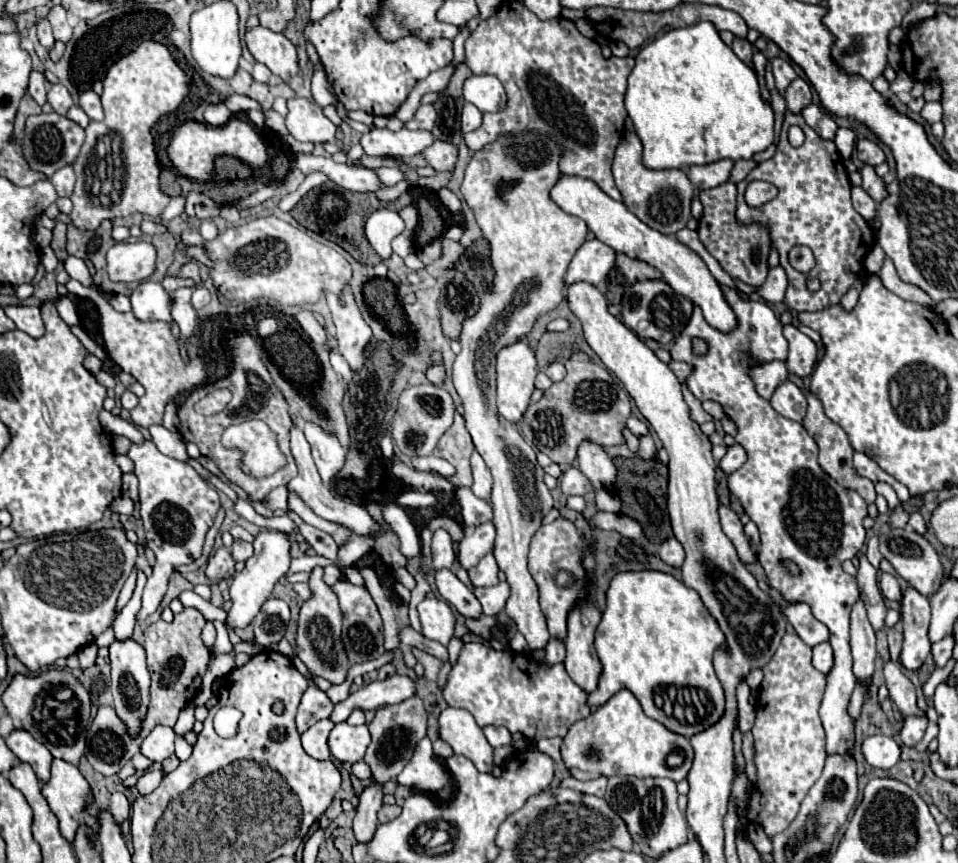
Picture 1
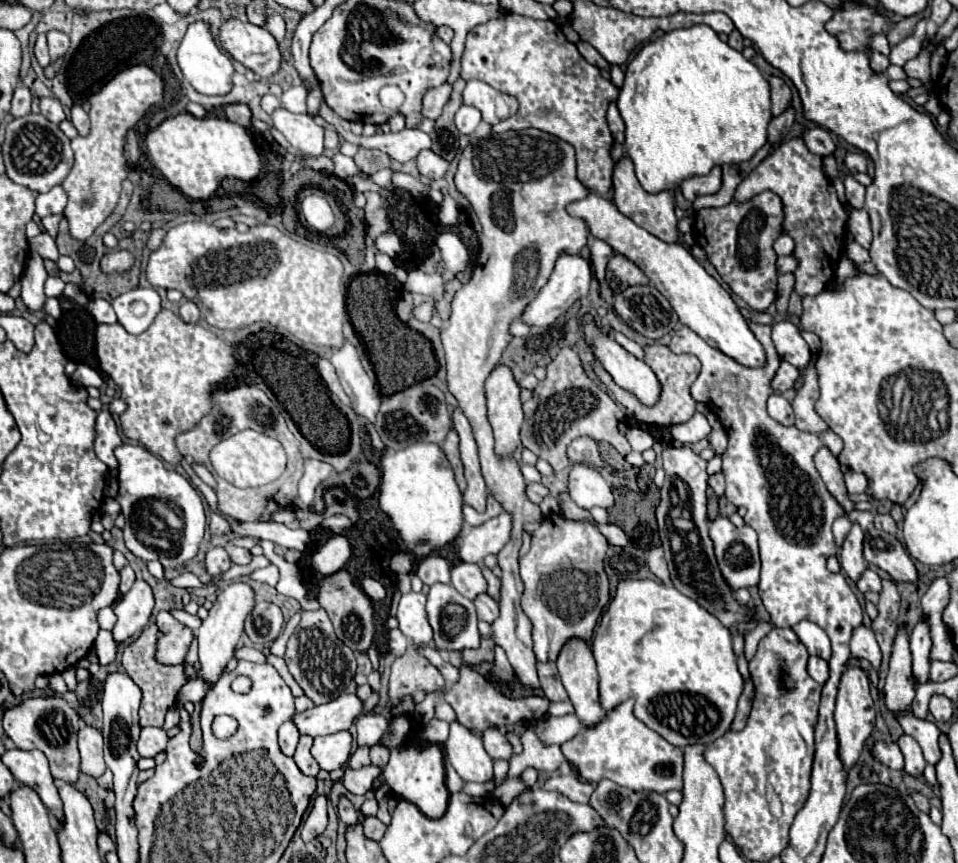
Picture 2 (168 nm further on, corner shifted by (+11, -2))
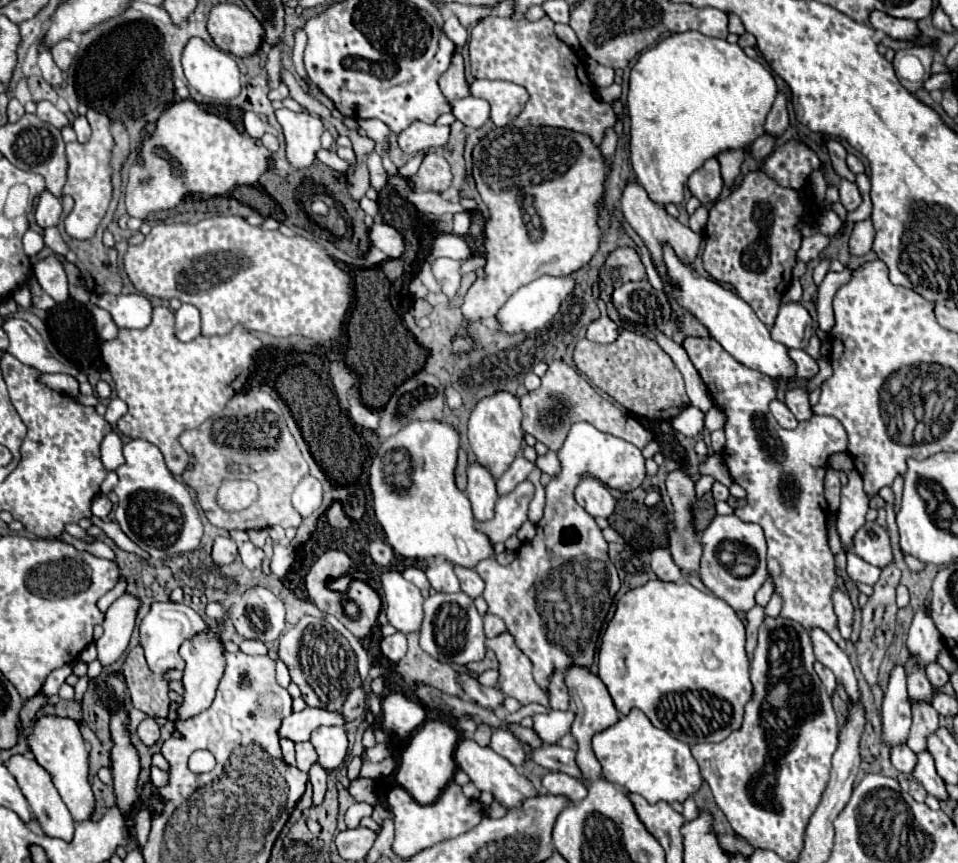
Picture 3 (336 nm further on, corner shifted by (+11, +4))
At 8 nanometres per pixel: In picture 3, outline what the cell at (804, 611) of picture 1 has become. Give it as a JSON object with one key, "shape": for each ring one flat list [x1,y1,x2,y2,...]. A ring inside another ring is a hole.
{"shape":[[809,629,809,637,815,649,815,657,817,661,821,661,825,667,829,667,837,681,845,685,849,699,859,701,859,687,857,687,857,679,853,675,853,667,849,663,849,657,837,647,837,643,823,631,823,629]]}

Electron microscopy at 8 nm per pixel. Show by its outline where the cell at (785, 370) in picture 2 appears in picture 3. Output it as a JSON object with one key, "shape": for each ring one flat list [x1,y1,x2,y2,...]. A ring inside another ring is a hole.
{"shape":[[791,349,789,351,791,361,797,365,797,377,793,377,791,381,801,381,801,379,811,379,817,375,817,363,801,349]]}

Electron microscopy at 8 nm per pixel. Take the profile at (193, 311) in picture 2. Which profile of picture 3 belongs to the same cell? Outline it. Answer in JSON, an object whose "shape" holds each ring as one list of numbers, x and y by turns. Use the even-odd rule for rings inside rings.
{"shape":[[181,305,175,311,175,335,181,341,191,341,201,333,201,317,199,317,199,309,195,305]]}

